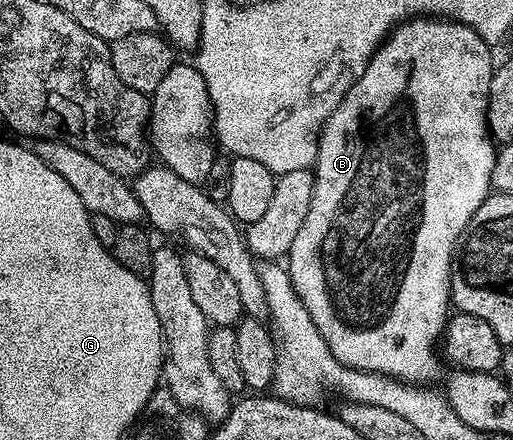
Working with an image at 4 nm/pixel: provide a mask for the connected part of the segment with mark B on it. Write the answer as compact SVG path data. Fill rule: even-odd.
M415 17L405 20L391 30L388 38L375 51L364 73L348 89L348 93L336 105L318 136L318 162L314 164L314 192L312 205L308 205L308 217L292 241L288 256L288 270L292 285L305 303L310 316L316 321L320 335L328 341L338 361L361 371L375 371L391 375L393 379L407 382L426 381L434 367L434 353L430 346L434 338L443 334L448 322L450 298L450 262L454 260L454 249L465 231L468 221L480 209L480 205L491 194L490 174L494 168L495 144L487 132L486 102L489 82L492 81L496 60L490 56L491 44L485 43L468 25L441 17Z

